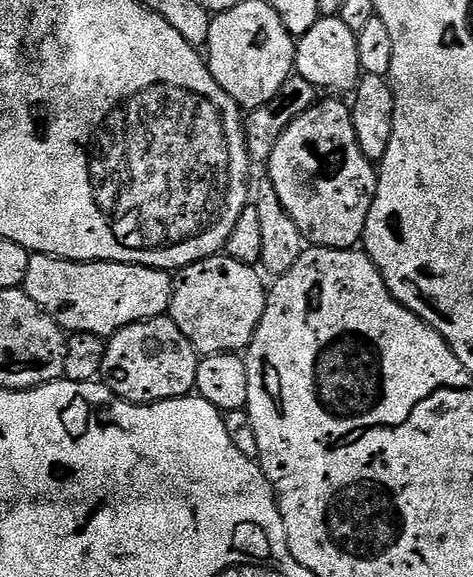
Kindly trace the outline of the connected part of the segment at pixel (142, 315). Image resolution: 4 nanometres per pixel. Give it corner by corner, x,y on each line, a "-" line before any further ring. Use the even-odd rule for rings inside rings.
32,254
28,259
22,289
30,296
30,300
34,300
34,304
41,306
59,324
61,330
73,334
90,332
107,339
124,326
167,315
172,299
172,280
173,275
169,271
155,270
149,266
135,266
125,262
71,262
49,254

